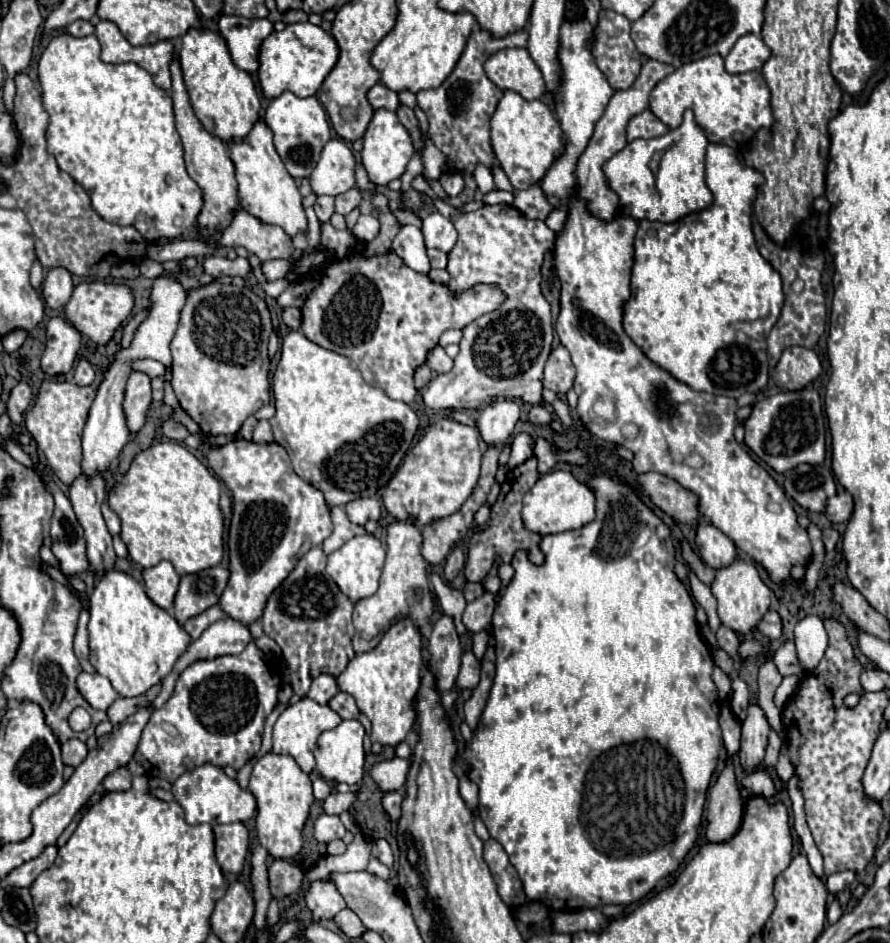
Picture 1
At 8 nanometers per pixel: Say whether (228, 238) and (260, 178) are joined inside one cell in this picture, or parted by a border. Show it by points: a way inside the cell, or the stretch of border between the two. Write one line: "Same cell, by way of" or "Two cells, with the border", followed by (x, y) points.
Two cells, with the border (241, 209), (244, 209), (248, 214), (252, 214), (252, 216), (255, 216), (264, 224), (280, 226), (290, 238), (293, 238)

